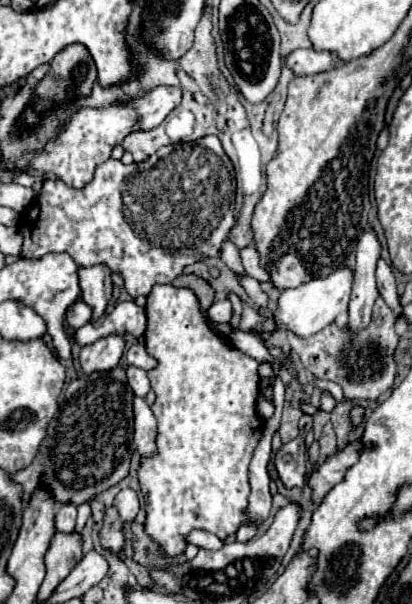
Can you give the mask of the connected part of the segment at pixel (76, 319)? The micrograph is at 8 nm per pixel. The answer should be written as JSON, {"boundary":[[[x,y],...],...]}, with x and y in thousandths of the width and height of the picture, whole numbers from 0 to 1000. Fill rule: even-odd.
{"boundary":[[[187,500],[163,513],[163,530],[167,530],[167,536],[177,543],[197,543],[201,536],[221,533],[221,523],[226,523],[226,513],[206,500]]]}

